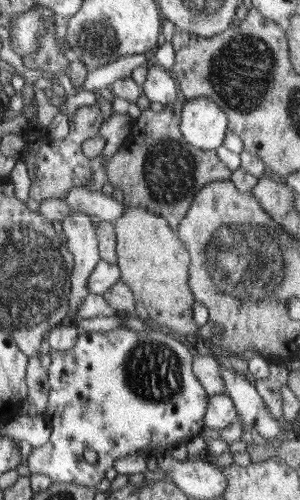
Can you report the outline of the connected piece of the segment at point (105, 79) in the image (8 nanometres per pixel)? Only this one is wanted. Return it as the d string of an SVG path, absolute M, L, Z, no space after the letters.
M138 54L118 58L117 61L100 68L89 69L82 88L99 94L101 89L108 87L108 85L113 84L116 80L131 77L135 67L146 63L153 63L151 55Z

